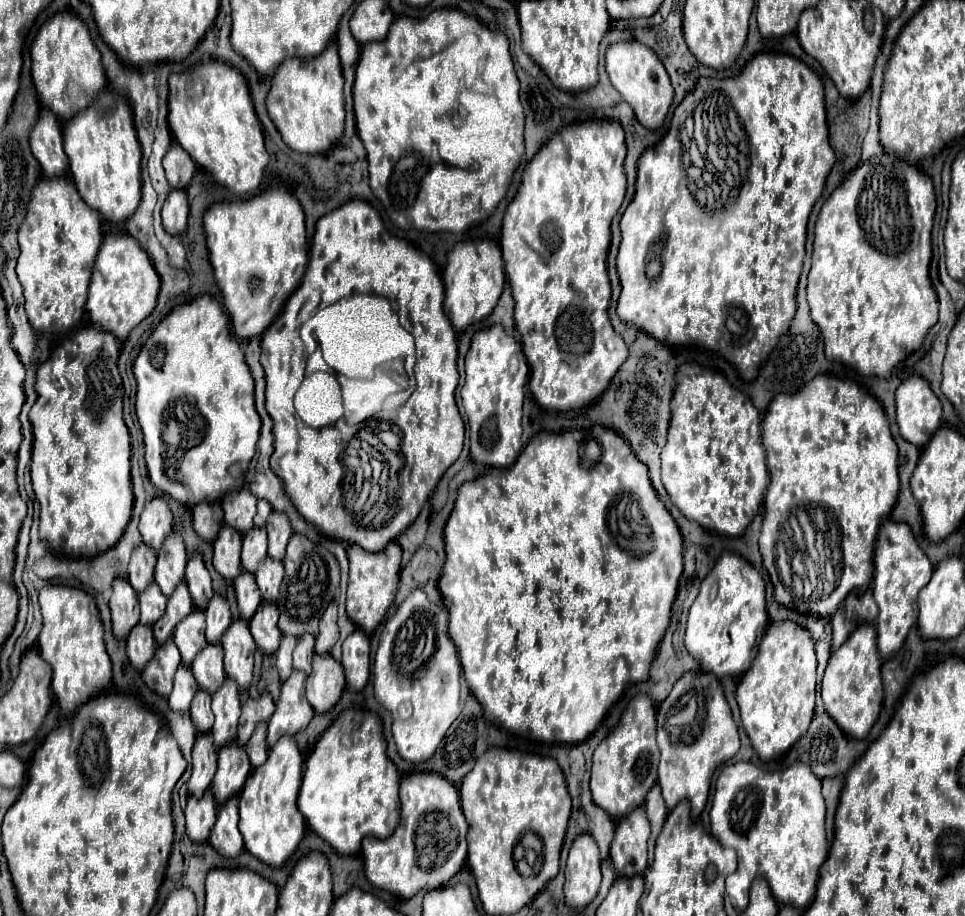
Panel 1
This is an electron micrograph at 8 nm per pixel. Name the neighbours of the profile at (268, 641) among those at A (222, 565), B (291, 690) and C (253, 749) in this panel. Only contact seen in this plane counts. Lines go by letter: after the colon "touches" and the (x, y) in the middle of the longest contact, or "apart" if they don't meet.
A: apart
B: apart
C: apart

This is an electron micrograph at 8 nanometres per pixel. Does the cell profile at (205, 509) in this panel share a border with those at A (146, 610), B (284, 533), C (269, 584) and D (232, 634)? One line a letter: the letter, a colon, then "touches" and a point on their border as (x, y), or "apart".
A: apart
B: apart
C: apart
D: apart

